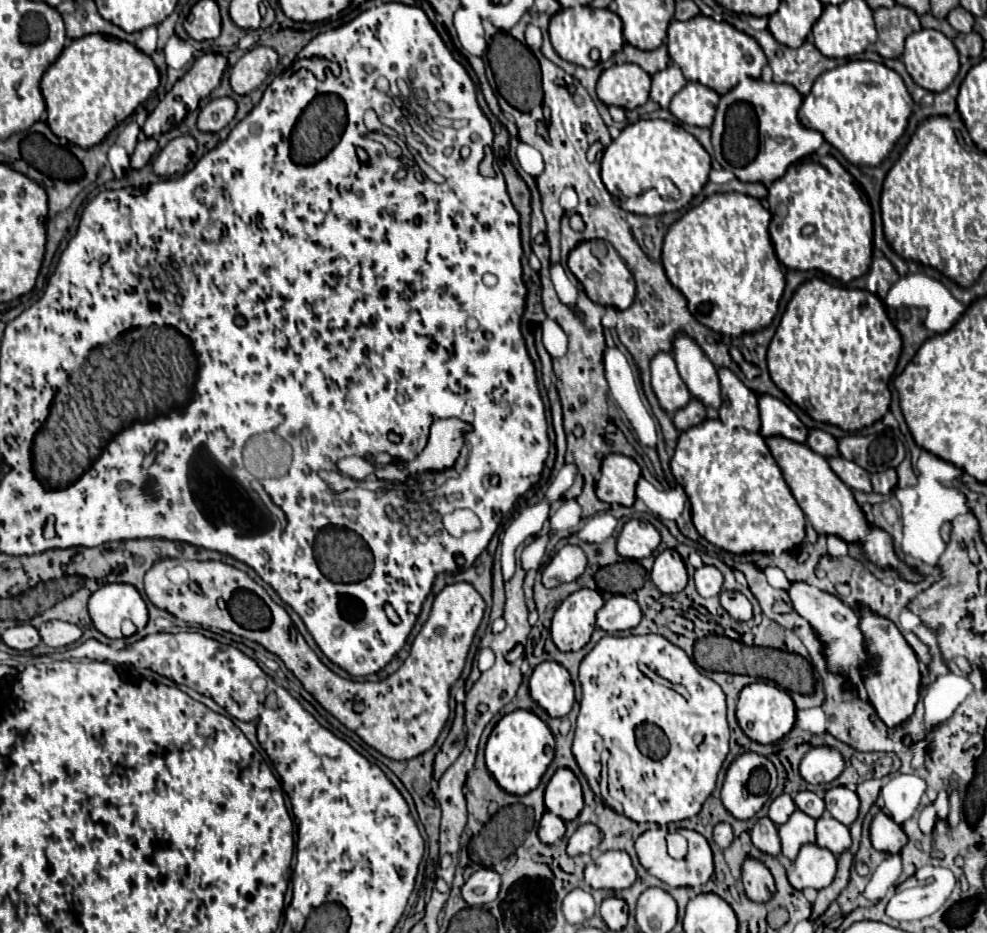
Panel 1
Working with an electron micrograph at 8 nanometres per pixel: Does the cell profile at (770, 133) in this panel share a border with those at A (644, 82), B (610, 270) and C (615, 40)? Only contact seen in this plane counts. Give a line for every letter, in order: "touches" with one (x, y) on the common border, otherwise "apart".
A: apart
B: apart
C: apart

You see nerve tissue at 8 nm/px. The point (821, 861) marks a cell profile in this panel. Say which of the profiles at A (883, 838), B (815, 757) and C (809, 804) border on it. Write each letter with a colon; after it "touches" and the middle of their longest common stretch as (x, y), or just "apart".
A: apart
B: apart
C: apart

